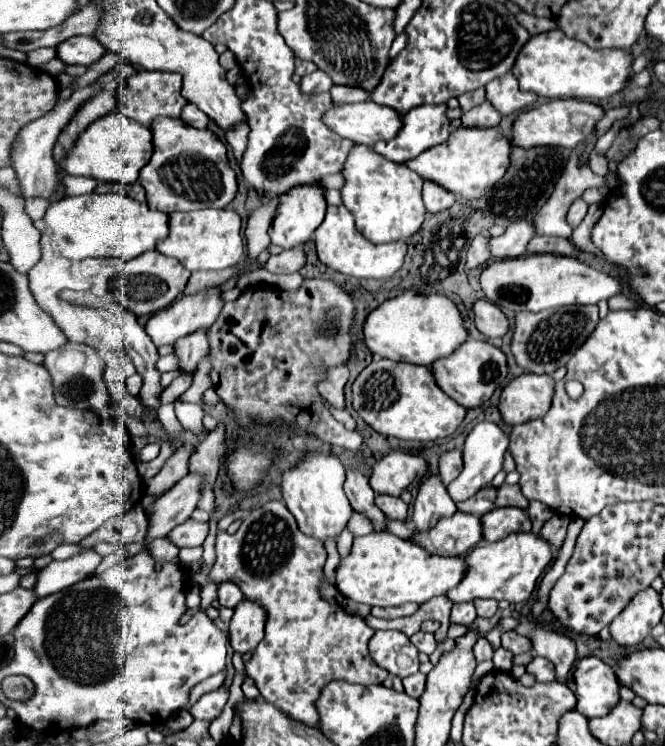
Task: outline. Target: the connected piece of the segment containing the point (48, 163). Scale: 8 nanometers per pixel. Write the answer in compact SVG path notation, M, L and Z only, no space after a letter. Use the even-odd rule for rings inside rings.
M108 71L104 73L96 83L88 85L88 87L82 87L82 89L76 89L72 93L70 99L66 101L58 101L56 107L52 111L48 111L46 115L42 115L40 119L28 123L16 137L14 145L12 145L12 167L14 171L18 173L18 179L20 179L20 187L22 187L22 197L44 197L48 199L50 191L56 187L58 183L58 169L56 169L56 163L52 159L52 149L54 149L54 143L62 131L62 127L68 123L68 119L72 119L74 111L88 99L92 99L96 93L100 93L108 83L112 81L118 81L118 79L124 79L120 77L116 71Z

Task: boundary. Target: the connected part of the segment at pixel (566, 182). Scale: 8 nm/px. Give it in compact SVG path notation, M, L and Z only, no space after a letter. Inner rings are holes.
M582 145L576 147L570 155L570 161L564 169L564 175L556 183L554 193L544 203L544 207L534 215L534 233L536 235L556 235L570 237L572 227L566 223L568 207L584 193L588 187L605 186L602 177L596 177L588 165L578 163L578 155L582 153Z

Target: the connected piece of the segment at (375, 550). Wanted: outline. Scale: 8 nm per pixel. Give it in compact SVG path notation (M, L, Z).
M376 533L356 537L348 557L342 557L336 567L336 589L364 605L378 607L398 607L408 601L396 599L426 599L448 593L456 583L460 583L464 575L464 559L462 557L438 557L428 553L416 543L400 539L392 533Z

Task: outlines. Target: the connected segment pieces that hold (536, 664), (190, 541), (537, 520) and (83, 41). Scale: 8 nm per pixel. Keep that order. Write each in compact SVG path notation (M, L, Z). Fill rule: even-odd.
M534 657L528 665L526 665L526 673L534 675L538 683L550 683L556 679L556 673L552 671L552 663L544 657Z
M186 519L184 523L176 525L166 535L166 539L170 539L176 547L198 547L204 543L206 535L208 535L208 523Z
M532 501L530 503L530 507L528 507L528 515L530 515L530 519L532 519L532 525L534 525L534 529L532 529L532 533L540 533L540 529L542 529L542 525L544 525L544 521L548 521L554 513L552 511L548 511L548 507L544 507L542 503L538 503L538 501Z
M72 37L56 47L56 57L66 65L92 65L104 53L106 49L94 37Z

